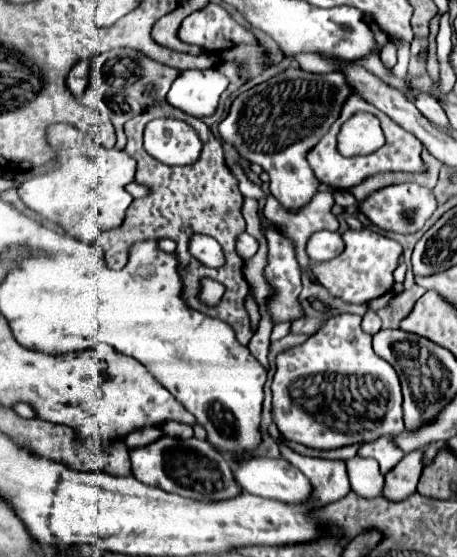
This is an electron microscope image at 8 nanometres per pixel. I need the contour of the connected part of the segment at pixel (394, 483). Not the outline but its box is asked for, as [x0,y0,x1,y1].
[383,450,423,502]

